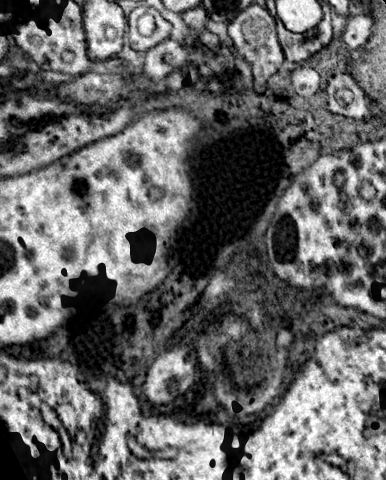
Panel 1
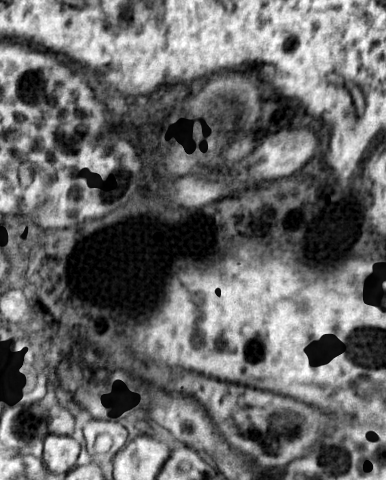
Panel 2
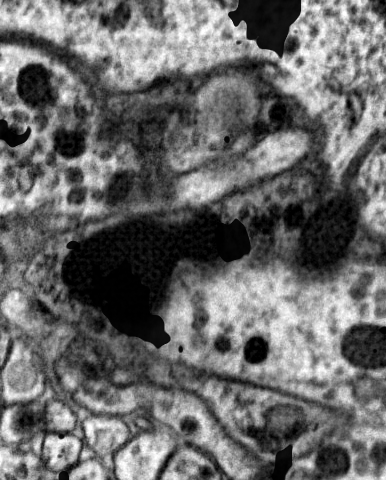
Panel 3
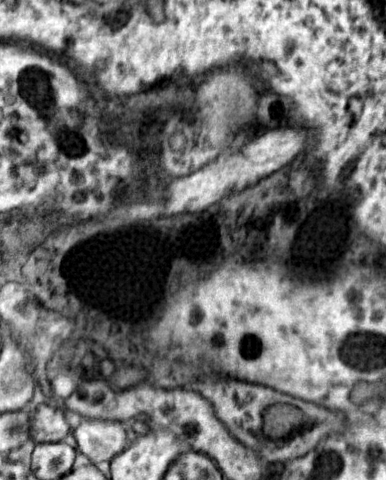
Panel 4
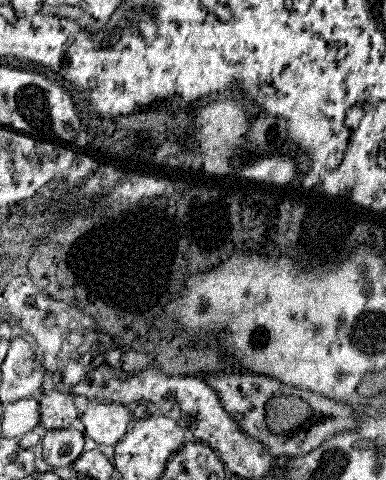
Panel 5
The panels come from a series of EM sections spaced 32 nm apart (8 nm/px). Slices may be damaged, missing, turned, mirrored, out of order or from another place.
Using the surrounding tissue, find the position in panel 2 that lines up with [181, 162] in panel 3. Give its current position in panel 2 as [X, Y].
[176, 166]

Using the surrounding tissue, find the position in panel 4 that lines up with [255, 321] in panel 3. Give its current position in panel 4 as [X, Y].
[248, 316]

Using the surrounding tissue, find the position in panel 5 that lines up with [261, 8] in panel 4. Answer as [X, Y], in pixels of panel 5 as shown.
[258, 24]

